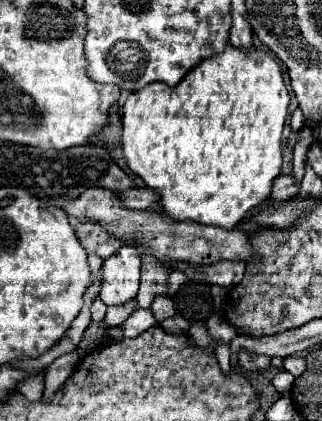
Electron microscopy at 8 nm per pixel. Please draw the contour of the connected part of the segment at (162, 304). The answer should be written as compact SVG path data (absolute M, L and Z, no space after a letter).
M155 297L149 309L153 311L153 315L155 315L155 319L159 323L169 319L171 315L175 315L175 305L173 305L173 301L169 297Z

